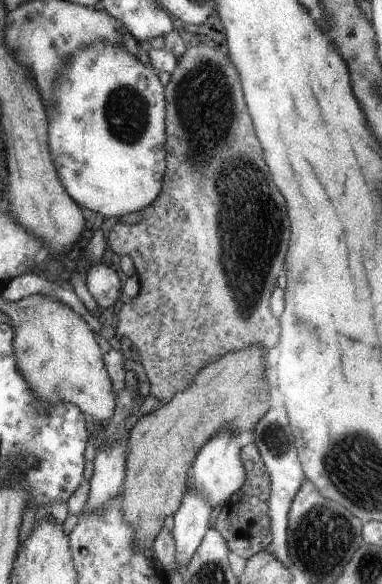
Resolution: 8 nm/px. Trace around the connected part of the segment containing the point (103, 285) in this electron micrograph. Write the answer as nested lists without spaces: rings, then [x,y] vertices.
[[[101,263],[90,266],[86,274],[86,286],[100,307],[119,306],[118,296],[123,292],[121,280],[110,266]]]

